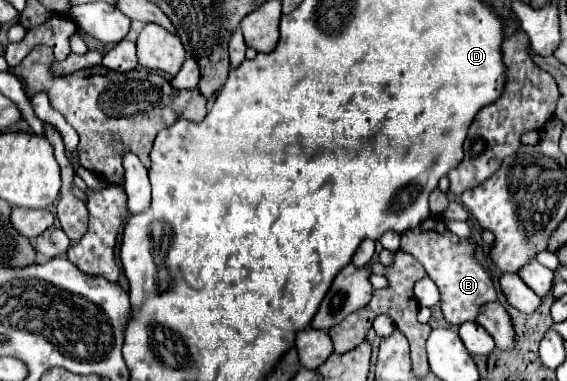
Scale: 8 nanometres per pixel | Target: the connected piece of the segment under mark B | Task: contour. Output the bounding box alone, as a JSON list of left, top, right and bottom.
[400,217,498,327]

